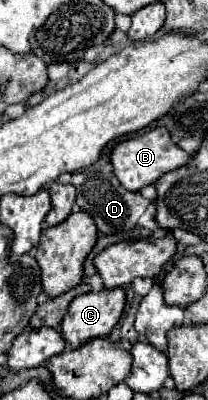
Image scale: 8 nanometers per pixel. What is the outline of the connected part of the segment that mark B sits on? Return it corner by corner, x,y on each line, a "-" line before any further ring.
156,127
140,137
132,137
128,141
122,141
114,147
112,151
112,165
118,181
128,189
128,191
140,191
142,187
156,183
164,173
174,171
176,167
186,165
192,159
192,153
182,151
172,139
166,127

